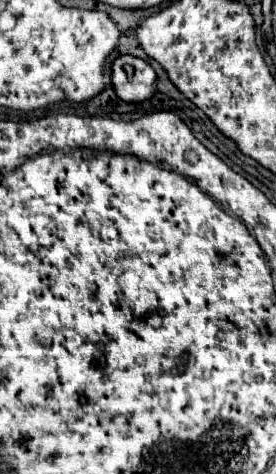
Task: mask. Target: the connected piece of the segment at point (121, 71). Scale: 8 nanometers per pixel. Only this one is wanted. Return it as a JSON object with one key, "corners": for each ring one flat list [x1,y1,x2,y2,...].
{"corners":[[118,56,112,62,112,84,124,102,144,102,156,94,156,72,136,56]]}

